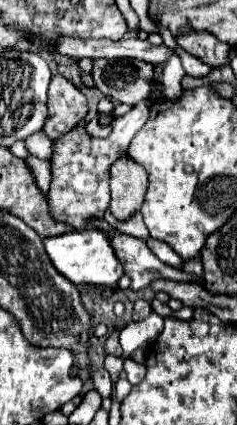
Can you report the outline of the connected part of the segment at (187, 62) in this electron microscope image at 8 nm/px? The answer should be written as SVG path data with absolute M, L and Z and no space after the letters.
M179 48L179 58L181 58L181 62L183 62L183 68L185 68L185 72L189 74L189 76L193 76L193 78L203 78L203 76L207 76L209 72L211 72L211 68L207 68L207 64L203 64L201 60L197 60L195 56L191 56L189 52L185 52L183 48Z

